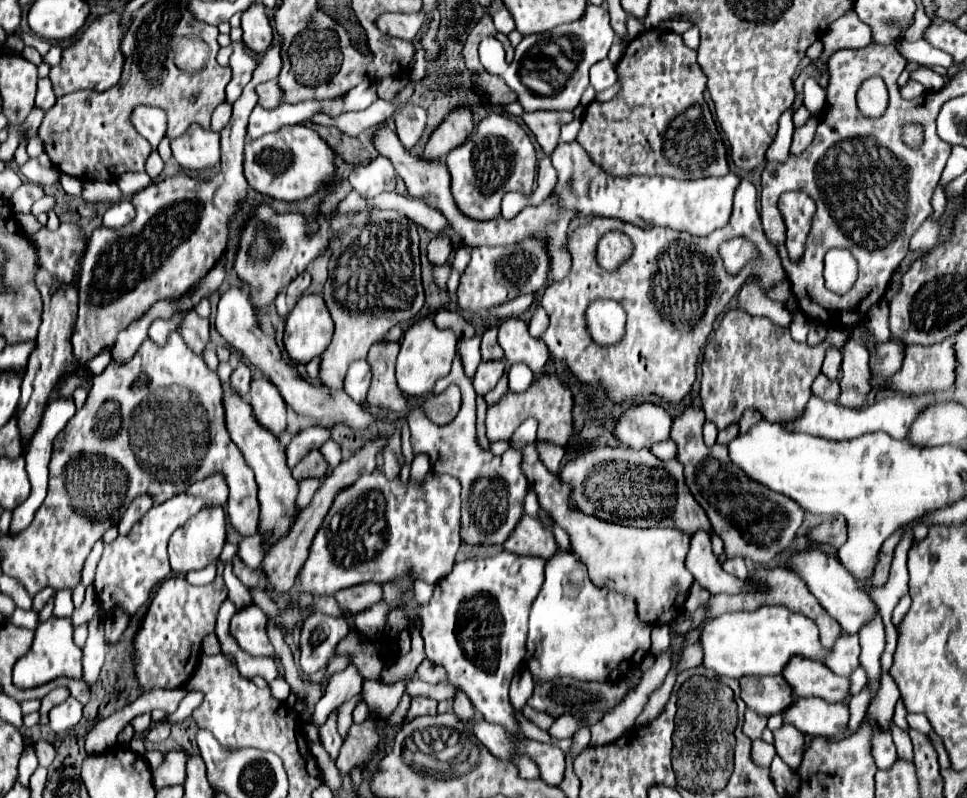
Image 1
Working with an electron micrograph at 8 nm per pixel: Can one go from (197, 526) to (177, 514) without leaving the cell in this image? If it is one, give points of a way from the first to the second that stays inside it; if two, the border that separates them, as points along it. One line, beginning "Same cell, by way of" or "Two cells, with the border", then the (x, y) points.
Two cells, with the border (172, 575), (167, 544), (174, 531), (182, 528), (203, 508), (225, 508)

